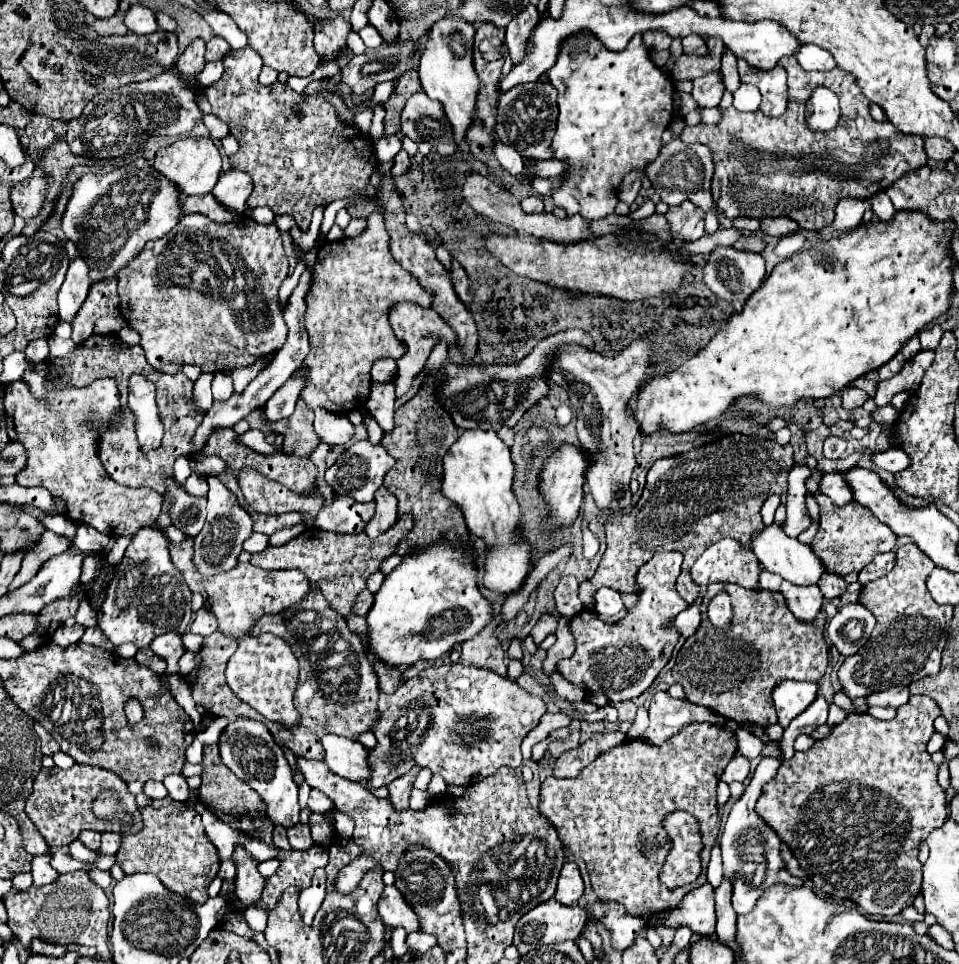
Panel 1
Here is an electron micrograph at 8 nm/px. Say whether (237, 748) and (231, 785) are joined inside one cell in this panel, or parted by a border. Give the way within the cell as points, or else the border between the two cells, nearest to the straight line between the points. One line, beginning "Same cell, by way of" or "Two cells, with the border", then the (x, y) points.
Two cells, with the border (218, 743), (223, 764), (226, 764), (227, 768), (235, 776), (238, 776), (262, 796), (267, 805), (268, 819)

